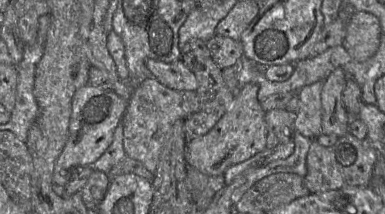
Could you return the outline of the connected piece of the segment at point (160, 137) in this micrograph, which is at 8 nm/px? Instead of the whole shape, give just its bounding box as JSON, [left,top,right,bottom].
[122,77,201,173]

